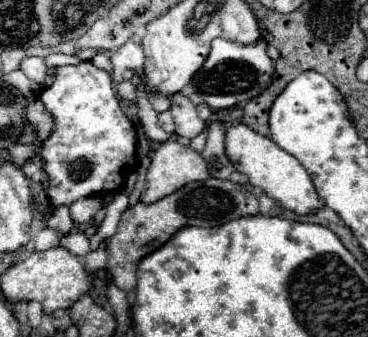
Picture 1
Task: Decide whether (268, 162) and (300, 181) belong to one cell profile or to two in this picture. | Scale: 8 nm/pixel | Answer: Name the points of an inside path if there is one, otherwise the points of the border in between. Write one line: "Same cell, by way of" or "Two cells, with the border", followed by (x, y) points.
Same cell, by way of (283, 174)

